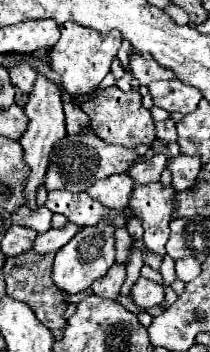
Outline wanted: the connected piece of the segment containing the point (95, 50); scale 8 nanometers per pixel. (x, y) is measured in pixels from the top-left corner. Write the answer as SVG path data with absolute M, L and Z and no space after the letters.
M62 24L60 26L60 40L58 44L48 52L50 68L60 74L62 88L72 96L90 94L96 90L96 86L104 80L104 76L110 72L110 64L116 58L116 52L120 48L120 32L96 32L92 28L80 28L80 24Z

